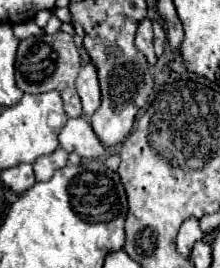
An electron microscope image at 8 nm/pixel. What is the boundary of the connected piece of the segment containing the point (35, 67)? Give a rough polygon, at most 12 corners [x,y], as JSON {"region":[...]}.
{"region":[[64,31],[22,39],[16,85],[56,89],[68,117],[82,115],[74,89],[80,53]]}

